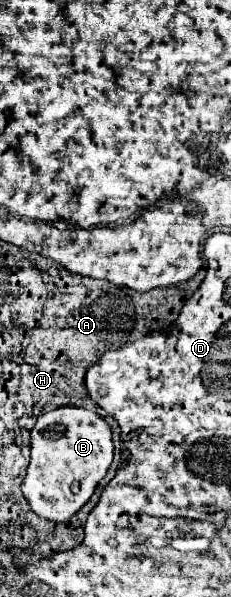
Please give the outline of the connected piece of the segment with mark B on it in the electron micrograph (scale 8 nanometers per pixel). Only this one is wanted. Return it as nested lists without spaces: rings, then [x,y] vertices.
[[[57,407],[43,413],[31,431],[31,463],[23,493],[31,509],[49,521],[67,521],[93,495],[113,461],[111,427],[105,417],[81,407]]]

